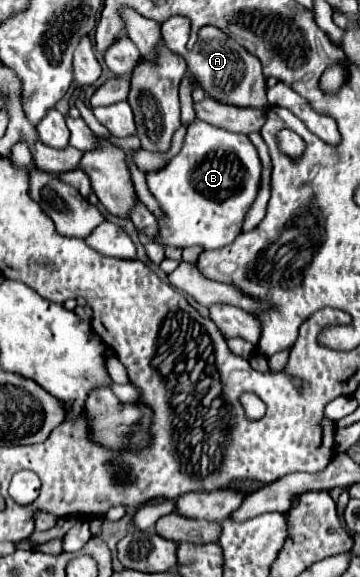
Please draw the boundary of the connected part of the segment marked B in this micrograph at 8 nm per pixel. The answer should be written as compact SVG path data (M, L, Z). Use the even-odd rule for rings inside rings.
M194 120L188 126L182 152L162 168L146 176L150 192L160 202L166 218L158 222L160 242L176 248L202 246L204 250L224 248L242 232L242 222L256 200L262 164L256 146L246 134L234 134L208 122Z

